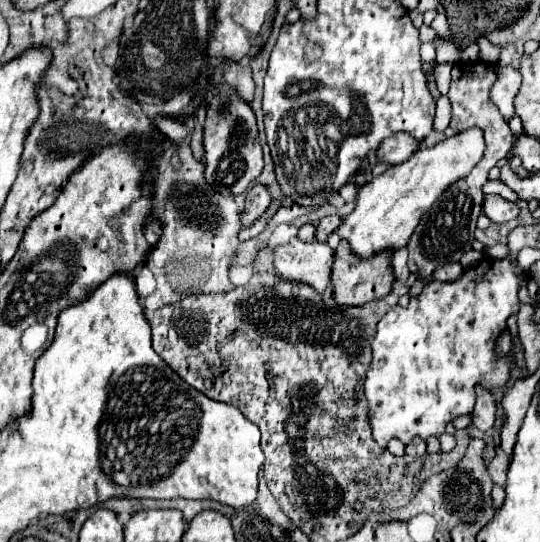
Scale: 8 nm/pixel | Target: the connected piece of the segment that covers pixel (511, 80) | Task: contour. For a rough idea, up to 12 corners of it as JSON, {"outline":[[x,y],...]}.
{"outline":[[512,65],[496,67],[490,101],[510,121],[522,75]]}

